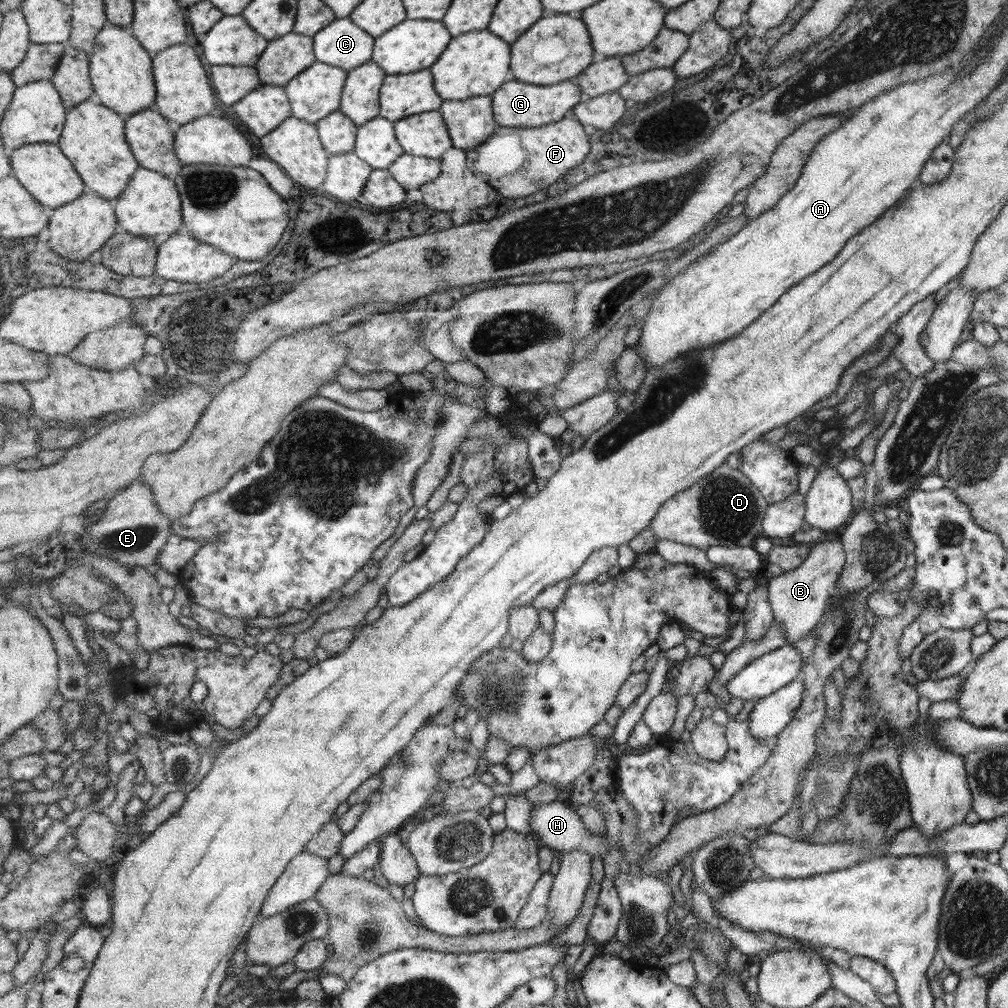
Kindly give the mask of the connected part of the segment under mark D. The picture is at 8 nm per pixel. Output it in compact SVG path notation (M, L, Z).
M725 463L710 475L704 475L688 491L668 500L651 526L657 541L673 540L703 551L716 545L752 547L763 536L762 523L768 506L751 480Z

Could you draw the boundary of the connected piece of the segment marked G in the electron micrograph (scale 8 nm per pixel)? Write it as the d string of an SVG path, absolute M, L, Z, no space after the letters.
M511 77L510 81L494 94L495 115L501 126L504 127L538 128L566 118L568 110L575 110L585 99L587 97L582 88L573 81L566 81L554 86L540 86L520 82Z

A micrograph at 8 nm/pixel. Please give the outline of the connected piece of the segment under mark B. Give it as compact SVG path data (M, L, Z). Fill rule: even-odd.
M820 540L810 547L810 554L803 564L780 576L769 576L768 602L772 606L774 618L780 624L790 645L804 638L825 615L831 592L837 584L845 564L844 550L839 540Z

